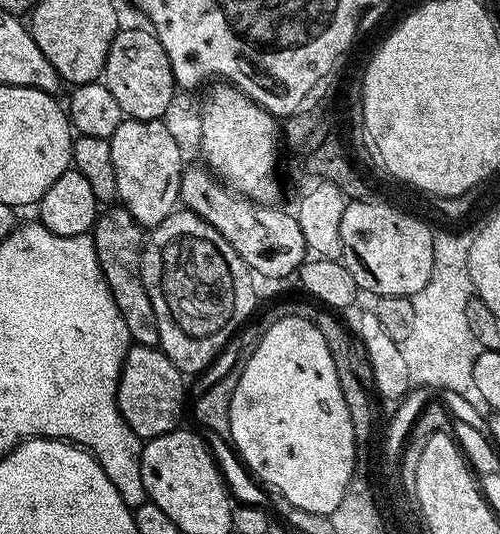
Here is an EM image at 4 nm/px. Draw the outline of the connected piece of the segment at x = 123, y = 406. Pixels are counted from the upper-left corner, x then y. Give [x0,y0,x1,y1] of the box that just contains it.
[117,345,185,440]

